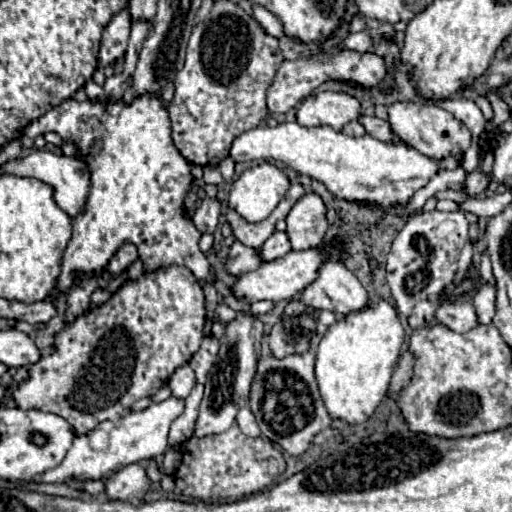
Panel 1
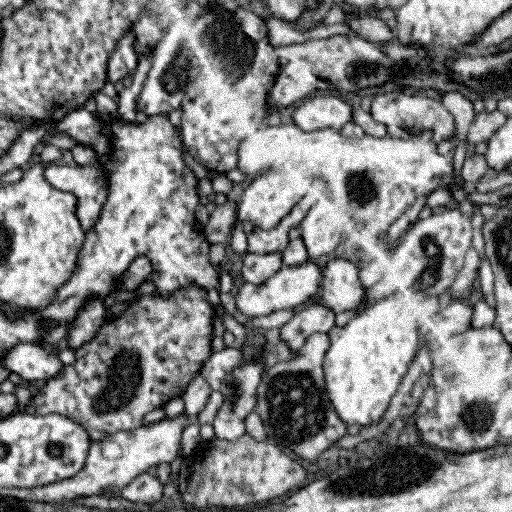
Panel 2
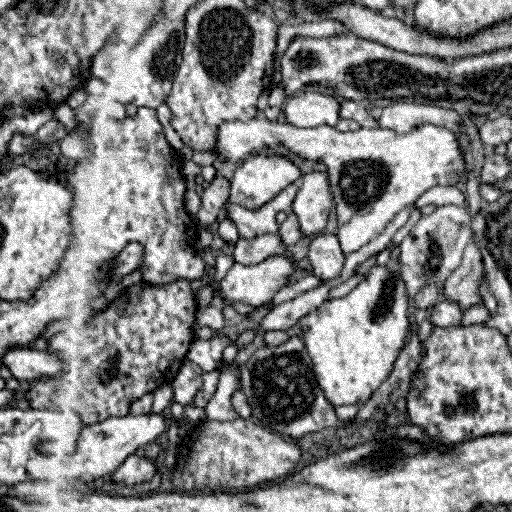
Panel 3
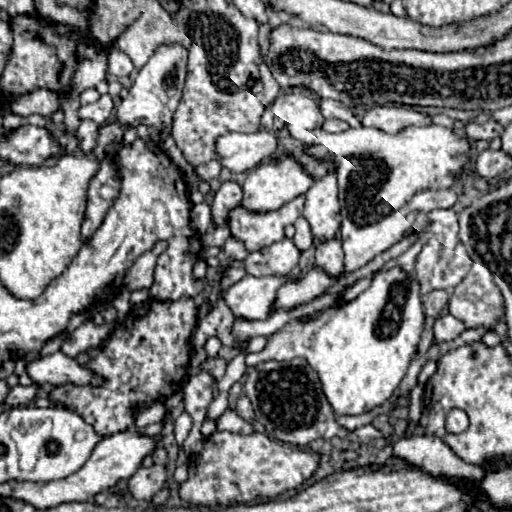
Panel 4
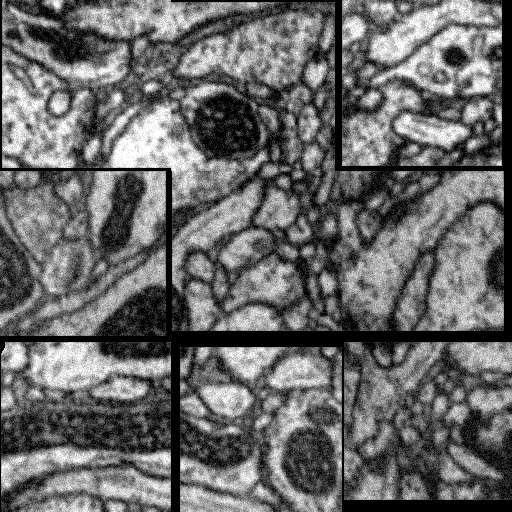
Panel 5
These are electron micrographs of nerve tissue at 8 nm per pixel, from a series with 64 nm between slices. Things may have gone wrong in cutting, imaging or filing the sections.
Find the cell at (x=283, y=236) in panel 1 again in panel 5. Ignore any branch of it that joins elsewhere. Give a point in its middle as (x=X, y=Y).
(x=220, y=286)

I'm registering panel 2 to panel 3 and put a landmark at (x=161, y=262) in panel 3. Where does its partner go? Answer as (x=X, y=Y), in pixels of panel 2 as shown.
(x=172, y=278)

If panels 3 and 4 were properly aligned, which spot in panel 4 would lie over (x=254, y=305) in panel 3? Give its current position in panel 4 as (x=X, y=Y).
(x=263, y=317)

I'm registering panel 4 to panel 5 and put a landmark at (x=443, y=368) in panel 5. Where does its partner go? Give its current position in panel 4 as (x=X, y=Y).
(x=86, y=130)

